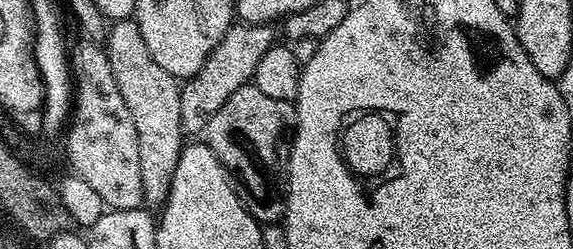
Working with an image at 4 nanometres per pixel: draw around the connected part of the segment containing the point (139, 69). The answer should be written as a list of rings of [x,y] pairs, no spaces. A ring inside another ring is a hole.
[[[136,18],[119,19],[112,24],[109,36],[103,39],[107,53],[107,61],[111,61],[111,73],[115,73],[115,81],[119,85],[119,93],[123,93],[123,101],[129,110],[131,125],[135,129],[135,137],[139,145],[139,181],[141,182],[141,198],[149,209],[164,208],[169,200],[169,190],[175,169],[179,165],[179,157],[186,142],[187,134],[180,121],[180,91],[182,84],[167,69],[161,68],[151,57],[147,49],[147,41],[143,41],[143,33],[139,33]]]

